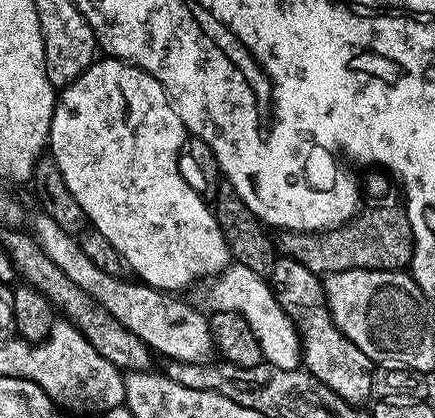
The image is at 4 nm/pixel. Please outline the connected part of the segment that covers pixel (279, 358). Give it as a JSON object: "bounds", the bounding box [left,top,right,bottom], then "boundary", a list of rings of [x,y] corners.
{"bounds":[207,262,301,371],"boundary":[[[233,262],[231,265],[225,267],[219,275],[215,276],[215,278],[207,284],[207,287],[207,310],[209,312],[229,311],[230,313],[238,313],[242,317],[246,317],[250,329],[254,329],[254,337],[258,337],[258,345],[264,354],[265,363],[269,363],[271,367],[290,369],[291,371],[295,371],[301,366],[300,334],[296,332],[296,325],[293,323],[292,318],[285,313],[282,309],[282,305],[278,305],[276,294],[272,291],[272,284],[265,276],[254,273],[254,269],[246,269],[246,265]]]}

